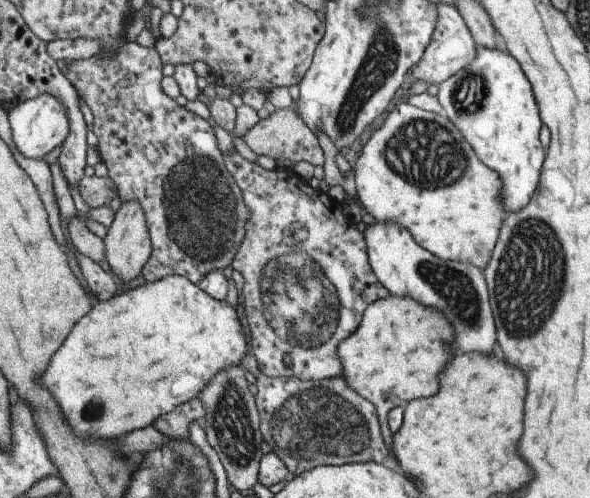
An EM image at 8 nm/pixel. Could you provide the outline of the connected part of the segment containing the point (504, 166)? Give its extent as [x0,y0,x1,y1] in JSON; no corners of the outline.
[437,48,546,213]

